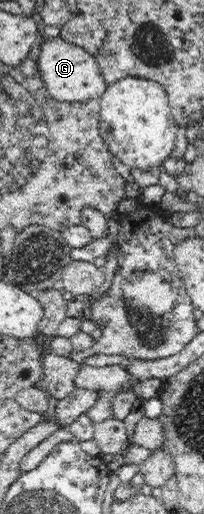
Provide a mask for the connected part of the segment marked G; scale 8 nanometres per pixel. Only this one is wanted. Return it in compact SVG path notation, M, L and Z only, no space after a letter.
M49 36L40 44L37 66L49 94L58 102L84 102L101 97L107 88L96 58L84 48L68 43L58 36Z

